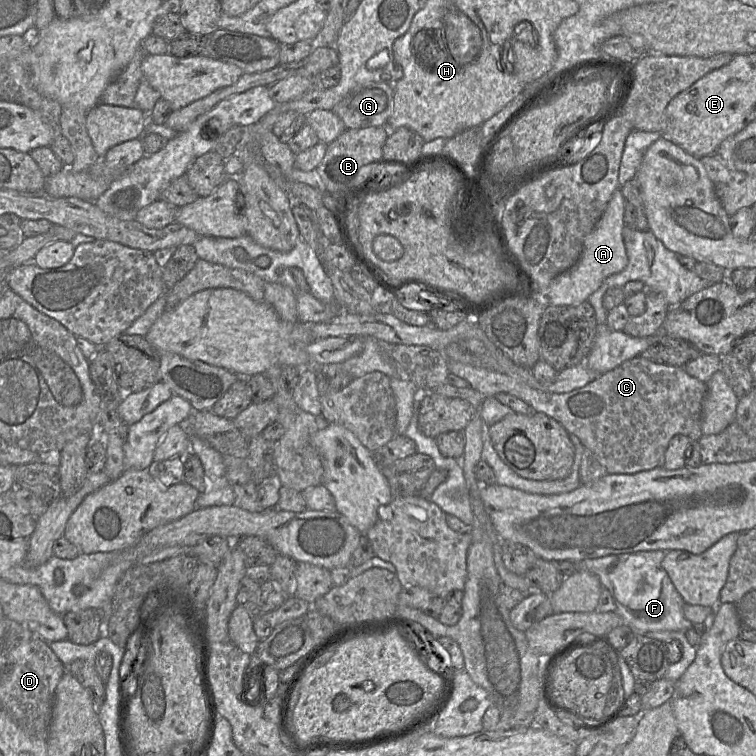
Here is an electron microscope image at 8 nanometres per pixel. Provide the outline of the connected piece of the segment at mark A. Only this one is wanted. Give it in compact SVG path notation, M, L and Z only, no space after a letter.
M617 189L595 228L585 238L578 261L570 269L555 277L550 283L545 296L546 304L553 306L576 306L588 301L589 297L608 277L626 268L628 257L623 237L623 228L625 226L625 206L623 201L622 192L620 189Z

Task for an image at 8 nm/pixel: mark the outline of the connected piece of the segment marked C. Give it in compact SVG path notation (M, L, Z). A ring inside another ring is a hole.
M635 357L598 376L582 388L568 393L549 393L531 388L505 374L485 368L448 361L450 373L466 380L485 397L507 393L522 399L534 412L541 412L559 422L569 434L579 438L582 445L606 469L608 474L634 474L662 467L666 449L675 435L685 435L697 441L702 436L701 410L707 391L706 383L687 374L684 368L655 363Z

